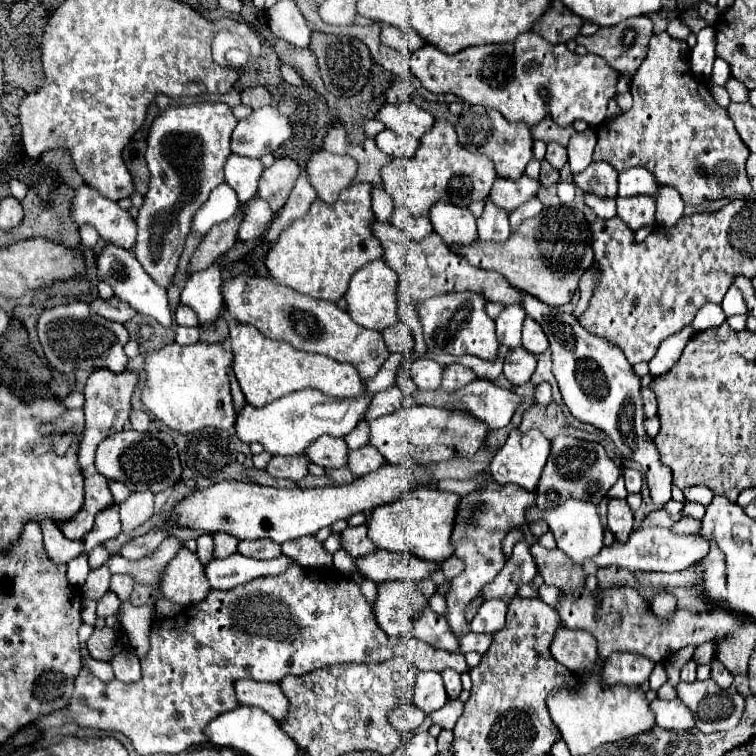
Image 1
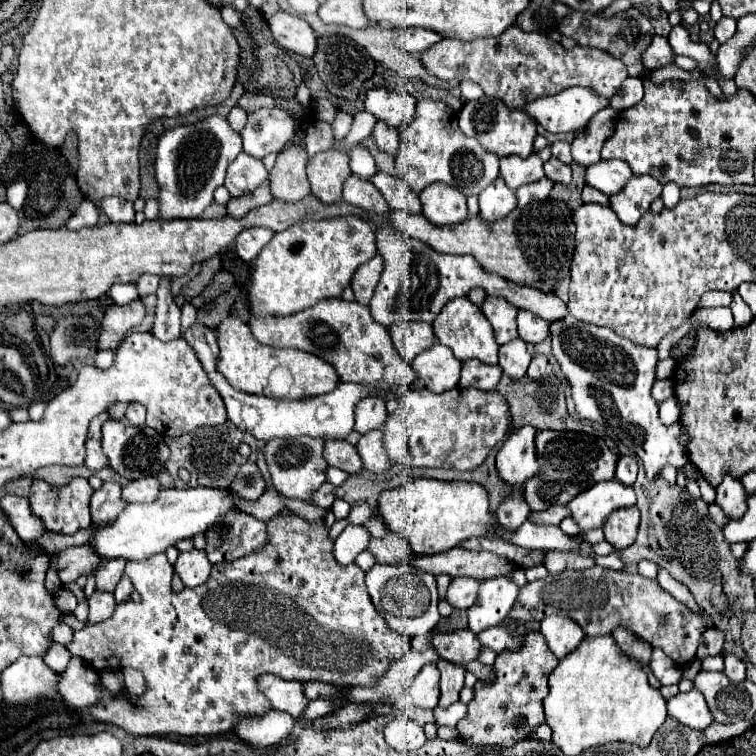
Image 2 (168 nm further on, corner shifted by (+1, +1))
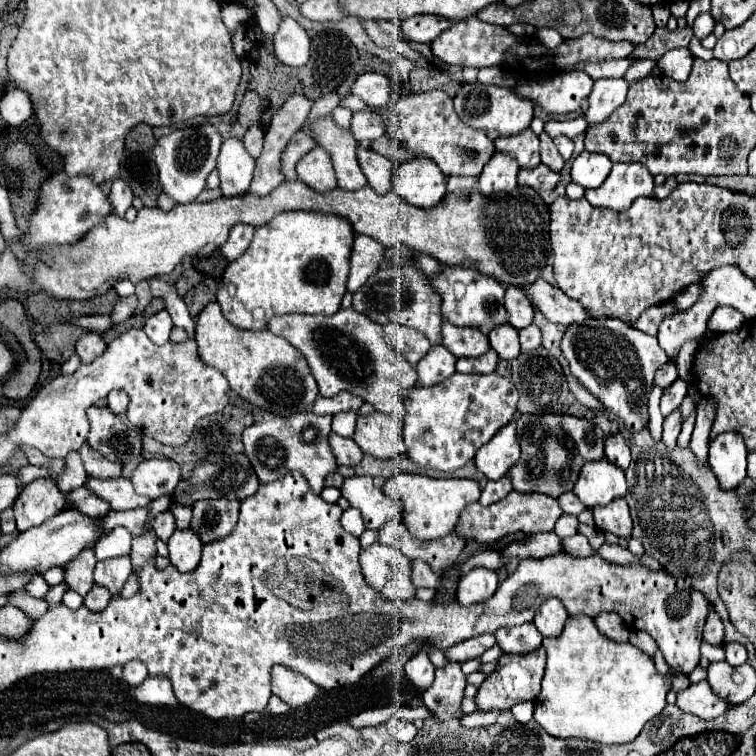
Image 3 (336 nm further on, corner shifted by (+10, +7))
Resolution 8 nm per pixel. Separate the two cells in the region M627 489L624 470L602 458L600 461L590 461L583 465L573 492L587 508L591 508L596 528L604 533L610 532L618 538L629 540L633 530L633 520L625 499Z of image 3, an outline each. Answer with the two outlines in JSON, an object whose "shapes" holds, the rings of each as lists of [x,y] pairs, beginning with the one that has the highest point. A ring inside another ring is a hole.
{"shapes":[[[[602,458],[583,465],[573,492],[587,508],[591,508],[625,498],[627,489],[624,470]]],[[[625,498],[610,501],[608,505],[591,507],[596,528],[604,533],[613,533],[618,538],[631,538],[633,520]]]]}

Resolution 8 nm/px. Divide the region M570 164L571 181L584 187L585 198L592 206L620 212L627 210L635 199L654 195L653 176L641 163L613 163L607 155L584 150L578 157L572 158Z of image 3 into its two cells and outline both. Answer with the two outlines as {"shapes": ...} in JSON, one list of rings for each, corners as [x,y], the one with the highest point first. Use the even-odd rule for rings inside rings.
{"shapes":[[[[582,151],[578,157],[572,158],[571,181],[575,181],[585,189],[596,189],[604,184],[612,170],[613,161],[600,153]]],[[[616,162],[603,185],[585,189],[585,198],[592,206],[620,212],[627,210],[635,199],[652,197],[654,184],[653,176],[645,165]]]]}

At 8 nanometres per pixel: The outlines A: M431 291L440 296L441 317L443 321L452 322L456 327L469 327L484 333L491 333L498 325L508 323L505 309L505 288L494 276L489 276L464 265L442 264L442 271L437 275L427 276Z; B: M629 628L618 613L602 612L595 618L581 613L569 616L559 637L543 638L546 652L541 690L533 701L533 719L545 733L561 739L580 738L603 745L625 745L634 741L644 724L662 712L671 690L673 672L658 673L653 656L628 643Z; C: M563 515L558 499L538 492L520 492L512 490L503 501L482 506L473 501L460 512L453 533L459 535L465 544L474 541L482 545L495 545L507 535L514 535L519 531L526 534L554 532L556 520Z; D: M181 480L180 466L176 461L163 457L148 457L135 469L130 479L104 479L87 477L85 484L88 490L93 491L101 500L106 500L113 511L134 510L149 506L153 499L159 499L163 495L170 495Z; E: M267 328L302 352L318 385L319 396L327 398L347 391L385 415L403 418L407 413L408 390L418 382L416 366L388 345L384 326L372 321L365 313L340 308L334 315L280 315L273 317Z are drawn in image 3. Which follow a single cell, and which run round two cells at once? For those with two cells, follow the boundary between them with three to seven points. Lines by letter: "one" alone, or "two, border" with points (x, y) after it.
A: one
B: two, border (594, 618), (593, 620), (597, 628), (603, 634), (613, 640), (626, 642)
C: one
D: two, border (131, 478), (132, 487), (139, 494), (149, 496), (152, 499)
E: one

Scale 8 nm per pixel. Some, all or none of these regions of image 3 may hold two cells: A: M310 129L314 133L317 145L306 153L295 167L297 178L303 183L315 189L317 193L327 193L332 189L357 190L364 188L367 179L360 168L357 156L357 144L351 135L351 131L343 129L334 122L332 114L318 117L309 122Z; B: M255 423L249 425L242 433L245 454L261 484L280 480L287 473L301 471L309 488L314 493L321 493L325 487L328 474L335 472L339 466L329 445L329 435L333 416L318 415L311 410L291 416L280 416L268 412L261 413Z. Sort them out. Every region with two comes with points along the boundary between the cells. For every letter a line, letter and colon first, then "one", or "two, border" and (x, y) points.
A: two, border (317, 144), (328, 153), (331, 159), (337, 187)
B: one

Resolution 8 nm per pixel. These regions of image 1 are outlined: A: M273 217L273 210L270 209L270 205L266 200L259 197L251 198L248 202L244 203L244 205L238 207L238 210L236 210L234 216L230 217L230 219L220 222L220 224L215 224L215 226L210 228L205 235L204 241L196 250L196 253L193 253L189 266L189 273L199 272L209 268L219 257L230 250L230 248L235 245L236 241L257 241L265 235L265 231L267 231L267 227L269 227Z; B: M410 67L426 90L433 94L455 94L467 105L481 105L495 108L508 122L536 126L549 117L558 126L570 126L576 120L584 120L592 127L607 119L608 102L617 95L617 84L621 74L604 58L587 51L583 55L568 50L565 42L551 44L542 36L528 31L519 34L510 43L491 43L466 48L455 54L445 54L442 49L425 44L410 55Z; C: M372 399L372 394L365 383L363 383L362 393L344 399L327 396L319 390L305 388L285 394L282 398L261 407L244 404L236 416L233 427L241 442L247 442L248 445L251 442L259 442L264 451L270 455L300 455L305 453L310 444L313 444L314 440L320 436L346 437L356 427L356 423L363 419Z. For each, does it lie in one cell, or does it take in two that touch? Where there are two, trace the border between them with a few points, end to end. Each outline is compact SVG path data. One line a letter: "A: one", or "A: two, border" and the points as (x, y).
A: two, border (241, 206), (243, 215), (236, 233), (237, 240)
B: one
C: one

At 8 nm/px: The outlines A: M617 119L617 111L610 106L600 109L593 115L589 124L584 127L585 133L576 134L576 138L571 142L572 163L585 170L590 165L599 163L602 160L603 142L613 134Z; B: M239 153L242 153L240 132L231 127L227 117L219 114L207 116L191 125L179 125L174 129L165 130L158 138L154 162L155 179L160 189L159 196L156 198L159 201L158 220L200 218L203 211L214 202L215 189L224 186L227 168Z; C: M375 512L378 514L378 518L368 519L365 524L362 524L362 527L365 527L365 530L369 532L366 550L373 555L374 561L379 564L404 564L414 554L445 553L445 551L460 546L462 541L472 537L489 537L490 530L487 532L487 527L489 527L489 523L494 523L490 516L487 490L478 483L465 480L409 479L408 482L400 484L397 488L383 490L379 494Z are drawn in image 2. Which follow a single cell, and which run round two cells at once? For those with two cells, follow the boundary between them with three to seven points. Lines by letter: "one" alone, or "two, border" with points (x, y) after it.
A: one
B: one
C: two, border (377, 518), (394, 534), (402, 538), (414, 553)

